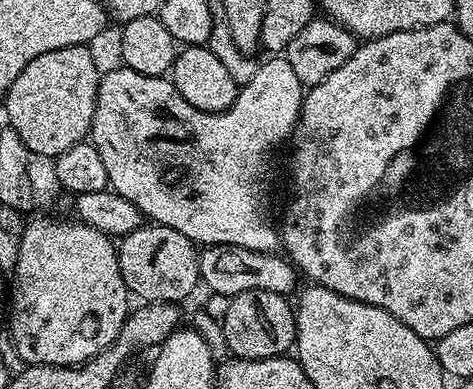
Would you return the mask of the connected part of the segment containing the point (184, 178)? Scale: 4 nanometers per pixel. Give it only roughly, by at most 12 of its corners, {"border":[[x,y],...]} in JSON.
{"border":[[272,55],[220,113],[100,78],[108,184],[197,246],[275,254],[268,156],[305,86]]}

